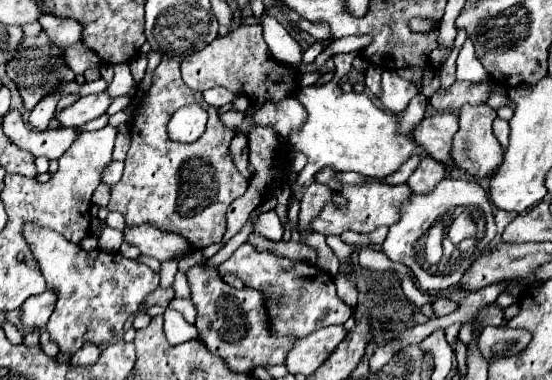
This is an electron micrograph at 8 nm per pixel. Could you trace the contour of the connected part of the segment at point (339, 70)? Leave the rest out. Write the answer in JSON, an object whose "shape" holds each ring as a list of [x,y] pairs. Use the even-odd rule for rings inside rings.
{"shape":[[[350,52],[350,54],[334,54],[334,62],[336,62],[336,76],[342,78],[350,72],[352,68],[352,58],[356,56],[356,52]]]}

